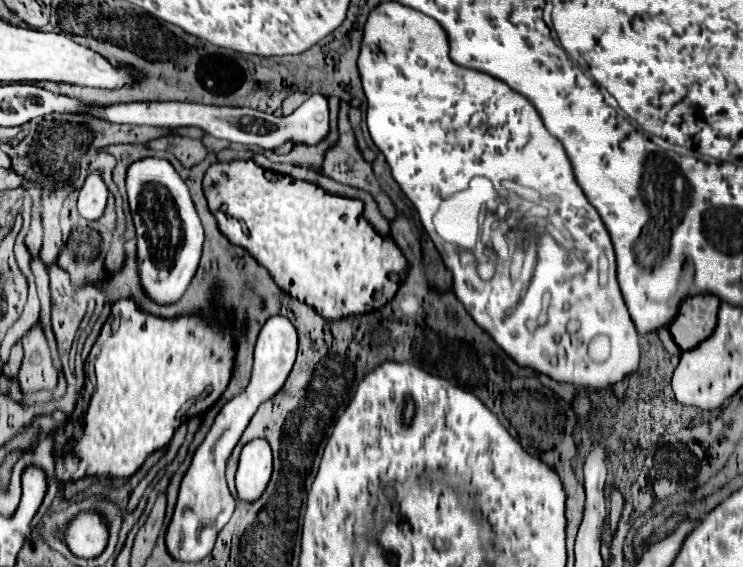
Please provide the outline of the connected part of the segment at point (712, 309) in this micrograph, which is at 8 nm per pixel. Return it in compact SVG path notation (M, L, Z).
M712 294L704 296L688 296L670 322L670 334L674 342L682 350L690 350L706 340L716 328L716 314L718 314L720 300Z

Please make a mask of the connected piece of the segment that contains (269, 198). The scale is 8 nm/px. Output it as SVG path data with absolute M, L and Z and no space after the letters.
M252 160L210 166L204 194L224 236L246 248L286 294L330 320L382 308L408 274L408 262L400 256L394 238L378 234L366 222L360 200L330 194L286 174L272 174Z

